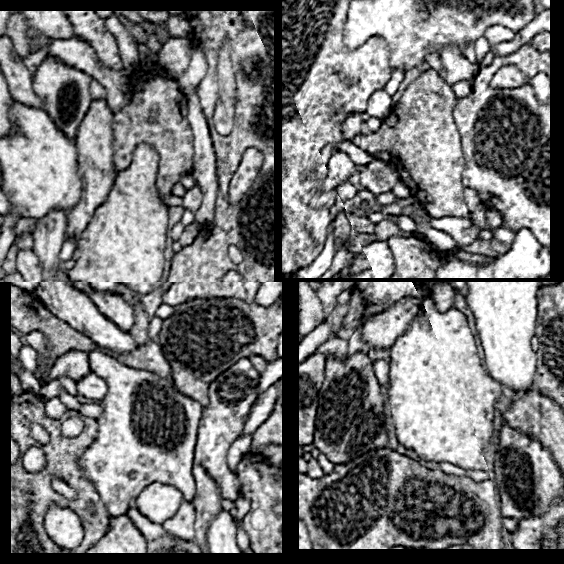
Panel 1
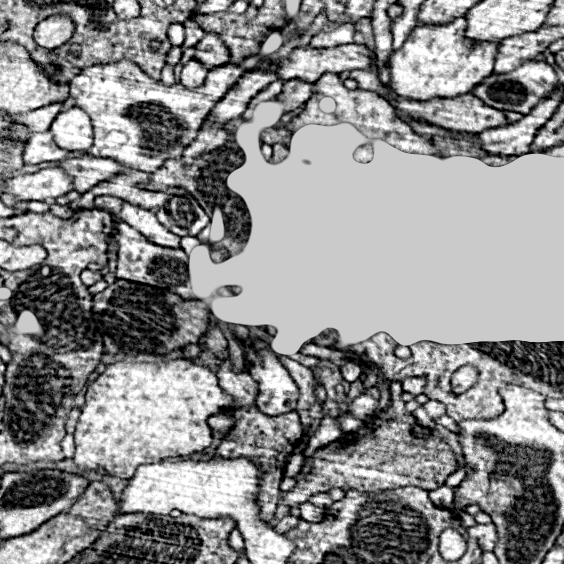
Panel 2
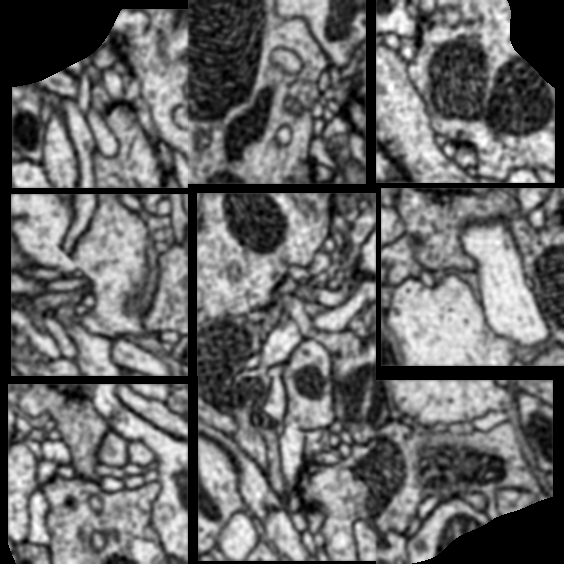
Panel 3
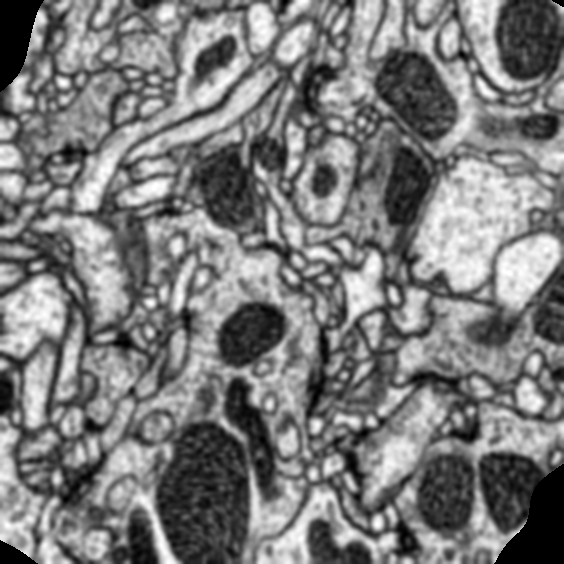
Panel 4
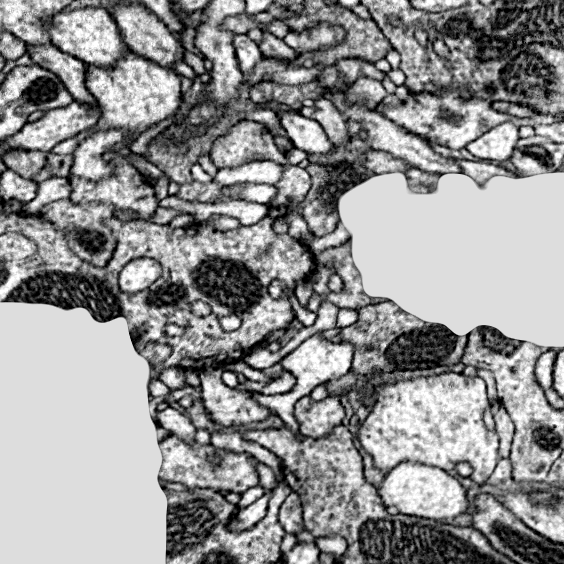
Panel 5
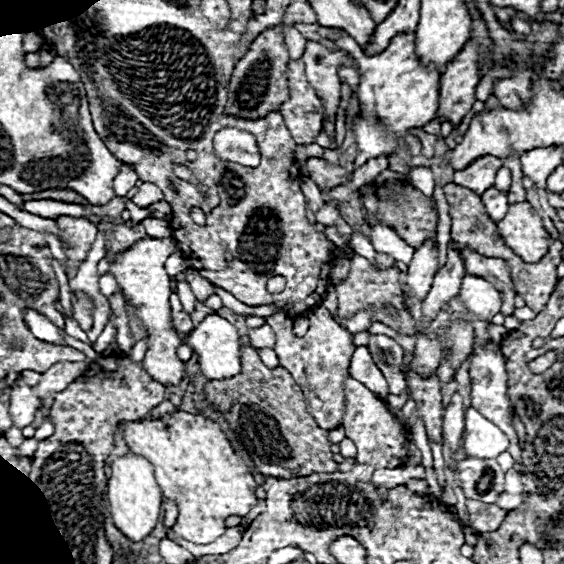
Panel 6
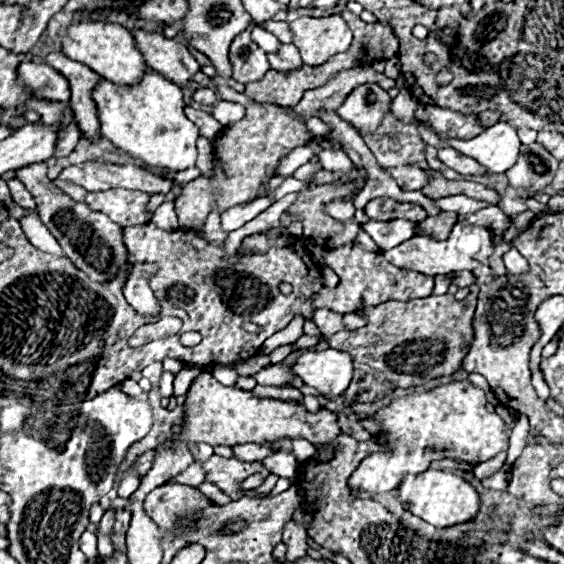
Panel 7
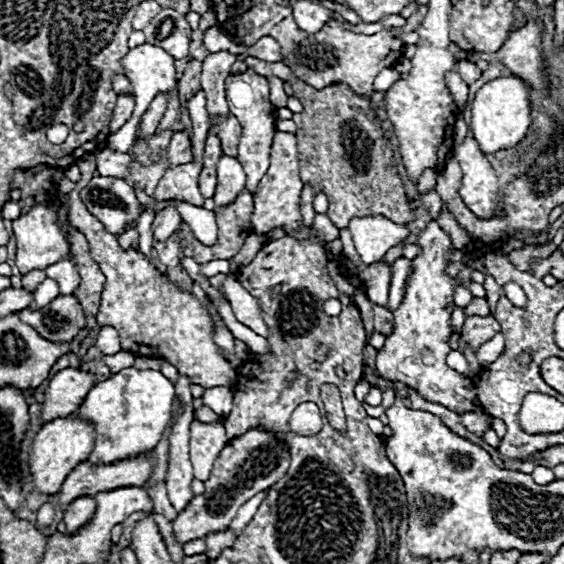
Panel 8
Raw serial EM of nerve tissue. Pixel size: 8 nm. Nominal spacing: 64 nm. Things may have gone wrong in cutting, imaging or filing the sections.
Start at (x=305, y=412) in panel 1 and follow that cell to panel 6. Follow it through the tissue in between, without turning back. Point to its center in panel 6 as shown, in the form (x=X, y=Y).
(x=318, y=361)

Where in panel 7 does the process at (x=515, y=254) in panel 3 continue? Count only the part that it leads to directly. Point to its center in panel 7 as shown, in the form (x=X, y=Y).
(x=442, y=500)

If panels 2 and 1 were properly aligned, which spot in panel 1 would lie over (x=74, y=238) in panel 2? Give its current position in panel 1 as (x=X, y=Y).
(x=271, y=492)

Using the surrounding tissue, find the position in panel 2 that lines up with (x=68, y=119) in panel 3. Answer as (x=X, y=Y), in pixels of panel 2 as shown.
(x=508, y=136)

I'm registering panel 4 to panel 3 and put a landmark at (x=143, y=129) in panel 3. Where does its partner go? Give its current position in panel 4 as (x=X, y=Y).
(x=119, y=410)

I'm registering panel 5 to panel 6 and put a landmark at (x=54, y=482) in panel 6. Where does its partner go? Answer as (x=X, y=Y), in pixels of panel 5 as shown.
(x=390, y=563)

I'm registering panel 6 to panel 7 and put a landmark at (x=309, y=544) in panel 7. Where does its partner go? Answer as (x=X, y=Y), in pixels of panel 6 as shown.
(x=45, y=399)

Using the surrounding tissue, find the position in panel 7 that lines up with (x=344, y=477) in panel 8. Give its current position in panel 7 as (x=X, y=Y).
(x=86, y=344)

